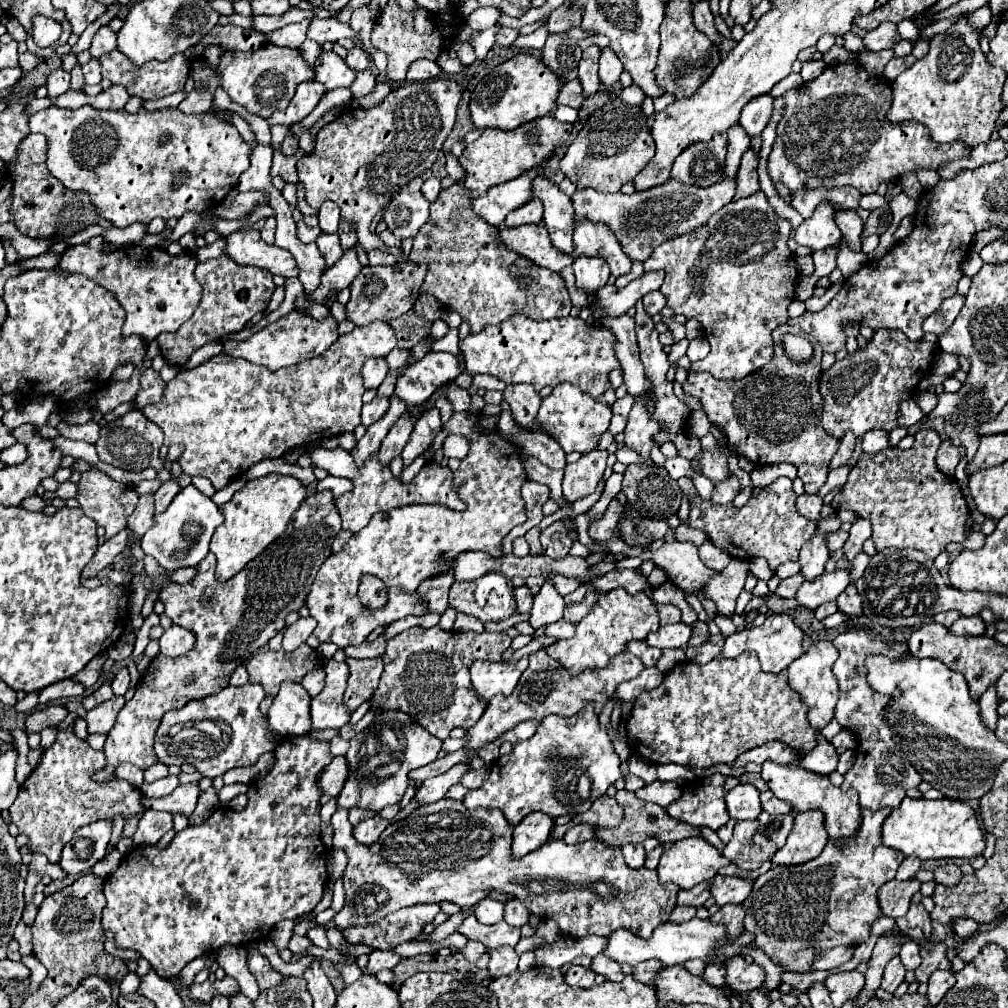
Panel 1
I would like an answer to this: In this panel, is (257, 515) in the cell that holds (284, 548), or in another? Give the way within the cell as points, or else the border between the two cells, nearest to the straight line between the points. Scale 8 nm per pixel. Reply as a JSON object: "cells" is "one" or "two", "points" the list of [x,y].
{"cells":"two","points":[[246,564],[260,557],[260,554],[270,544],[276,543],[276,540],[279,540],[280,536],[287,532],[288,524],[300,505]]}

